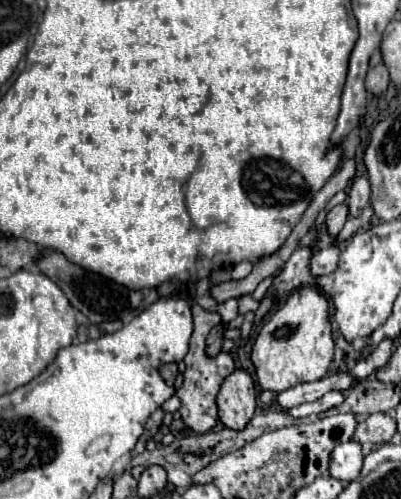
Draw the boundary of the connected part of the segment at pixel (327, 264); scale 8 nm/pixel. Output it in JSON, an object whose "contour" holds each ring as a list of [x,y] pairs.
{"contour":[[[337,244],[315,252],[313,258],[311,258],[311,274],[313,276],[333,274],[337,270],[337,266],[339,266],[339,256],[341,256],[341,250],[339,250]]]}

